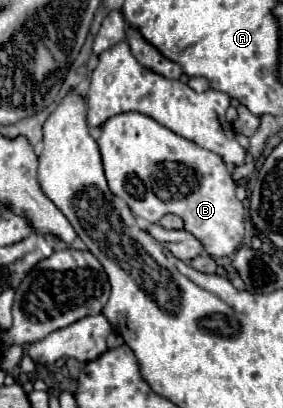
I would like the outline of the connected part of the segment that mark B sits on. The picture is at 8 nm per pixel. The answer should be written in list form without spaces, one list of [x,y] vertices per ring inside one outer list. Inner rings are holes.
[[[139,112],[117,114],[109,118],[101,128],[103,128],[103,134],[97,140],[97,144],[101,150],[101,158],[103,158],[105,178],[109,182],[111,192],[123,198],[135,216],[141,216],[147,222],[159,222],[165,214],[177,214],[179,218],[183,218],[185,230],[191,232],[203,244],[203,250],[209,256],[225,258],[237,250],[245,234],[245,208],[237,200],[235,196],[237,186],[231,174],[227,172],[223,160],[217,154],[205,148],[199,148],[195,142],[183,136],[177,136],[169,128],[161,126],[153,118],[139,114]],[[163,162],[175,162],[183,166],[159,166]]]

